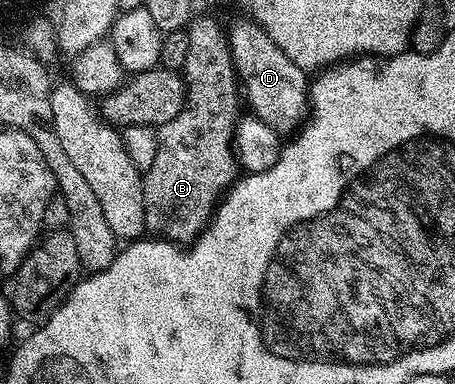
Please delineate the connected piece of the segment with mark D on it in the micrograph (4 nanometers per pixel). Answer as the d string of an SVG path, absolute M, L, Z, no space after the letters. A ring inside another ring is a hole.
M249 16L241 17L229 23L228 37L234 70L238 73L245 103L247 100L254 109L251 110L253 115L264 120L279 135L289 135L303 125L308 114L307 71L288 60L280 44L276 44L276 40L272 40L272 36L268 36L268 32L264 32L258 22Z

